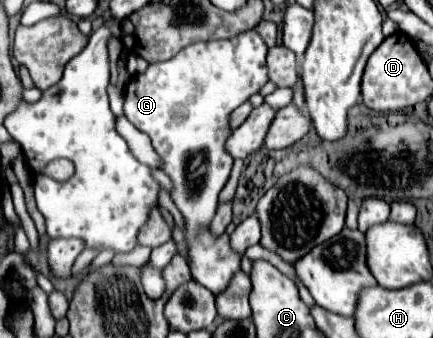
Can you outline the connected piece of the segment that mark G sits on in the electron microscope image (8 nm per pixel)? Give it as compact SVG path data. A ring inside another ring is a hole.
M250 28L246 32L240 32L234 38L228 40L214 40L214 42L196 42L188 48L184 48L178 56L156 62L146 68L146 72L136 74L126 90L124 90L124 116L144 134L150 136L152 146L158 150L158 154L164 160L162 170L172 178L174 192L172 200L178 206L178 210L186 218L186 242L190 246L190 270L192 278L212 290L214 294L222 292L226 284L234 278L234 272L240 270L242 256L236 254L230 248L230 236L222 234L214 238L210 230L202 230L202 216L214 216L218 206L218 194L228 182L230 170L232 170L232 158L224 150L224 142L230 136L228 118L232 110L236 110L240 104L244 104L252 94L256 94L266 82L266 44L256 28Z

